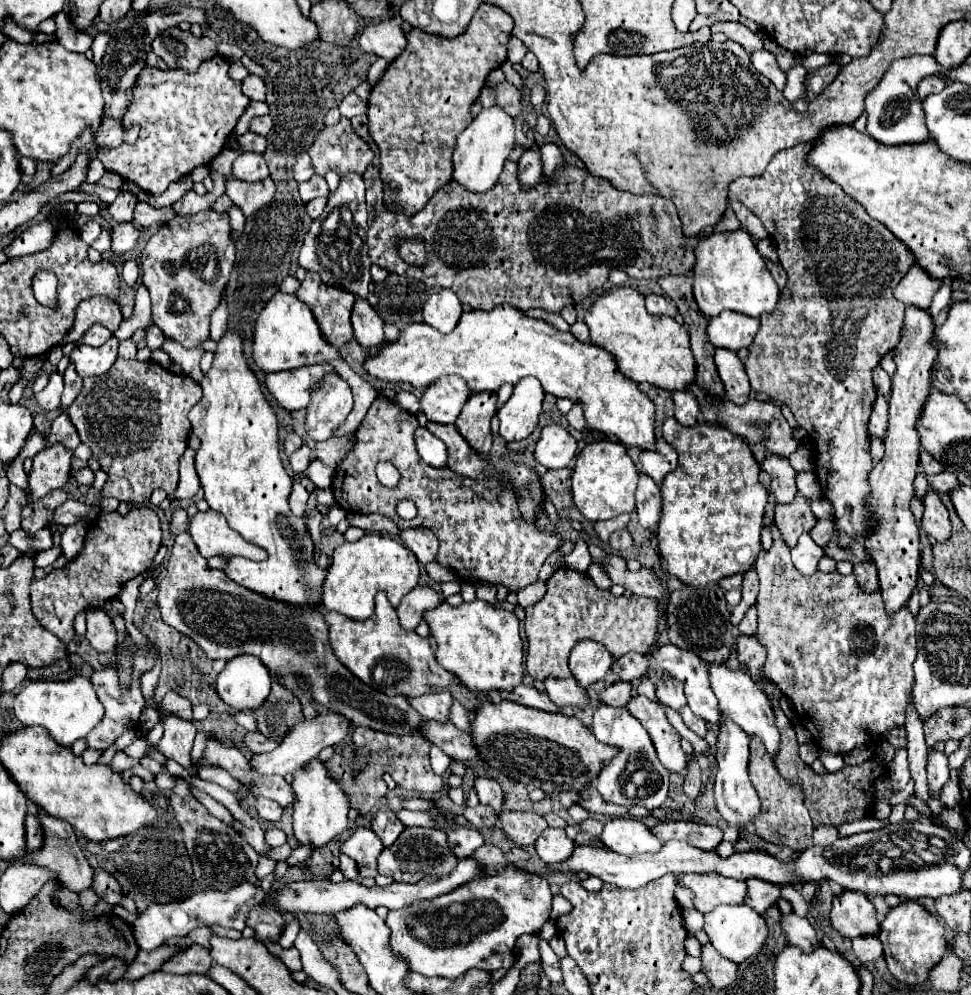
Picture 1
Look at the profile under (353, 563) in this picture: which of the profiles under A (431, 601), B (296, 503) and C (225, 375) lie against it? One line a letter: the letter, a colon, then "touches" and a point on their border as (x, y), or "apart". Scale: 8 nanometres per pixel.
A: touches (405, 595)
B: apart
C: touches (323, 585)

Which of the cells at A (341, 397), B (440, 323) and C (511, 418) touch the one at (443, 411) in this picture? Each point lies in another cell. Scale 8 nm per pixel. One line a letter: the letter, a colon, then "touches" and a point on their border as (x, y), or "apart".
A: apart
B: apart
C: apart

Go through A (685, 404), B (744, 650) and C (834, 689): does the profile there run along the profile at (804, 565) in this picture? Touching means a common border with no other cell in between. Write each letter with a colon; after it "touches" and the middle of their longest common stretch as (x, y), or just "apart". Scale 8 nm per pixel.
A: apart
B: apart
C: touches (798, 569)

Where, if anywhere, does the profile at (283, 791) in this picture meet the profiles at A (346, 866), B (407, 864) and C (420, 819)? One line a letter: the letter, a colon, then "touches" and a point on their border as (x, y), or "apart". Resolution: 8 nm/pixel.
A: apart
B: apart
C: apart

